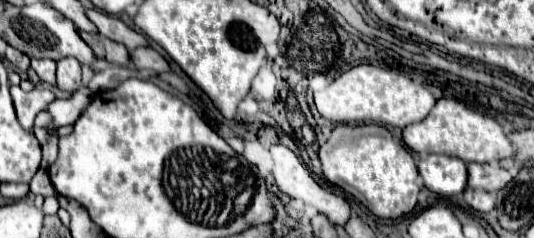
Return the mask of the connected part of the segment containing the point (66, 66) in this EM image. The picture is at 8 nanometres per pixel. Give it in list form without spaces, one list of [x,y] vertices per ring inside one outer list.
[[[63,58],[57,62],[57,86],[65,92],[81,88],[81,64],[77,58]]]

